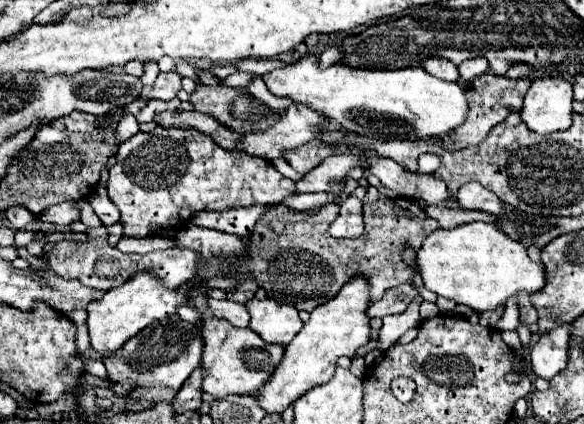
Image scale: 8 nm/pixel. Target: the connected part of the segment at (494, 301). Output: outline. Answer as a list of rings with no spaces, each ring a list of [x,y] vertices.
[[[482,221],[434,231],[418,251],[418,265],[426,289],[478,313],[496,311],[510,297],[516,297],[518,293],[532,295],[546,285],[544,267],[528,257],[526,247],[494,225]]]

